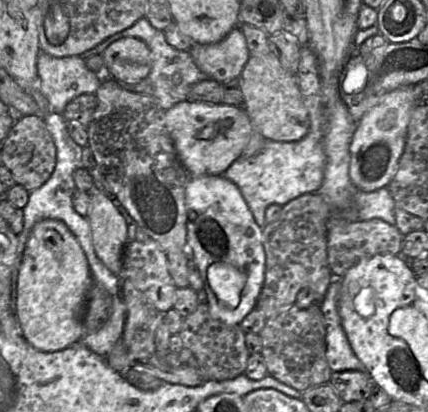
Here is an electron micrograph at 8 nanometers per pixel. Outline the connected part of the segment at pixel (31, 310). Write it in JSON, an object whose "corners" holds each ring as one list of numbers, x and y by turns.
{"corners":[[61,221,37,222,26,244,16,293,16,319,25,340,36,350,55,352,84,337,83,310,92,284,91,271,80,244]]}

